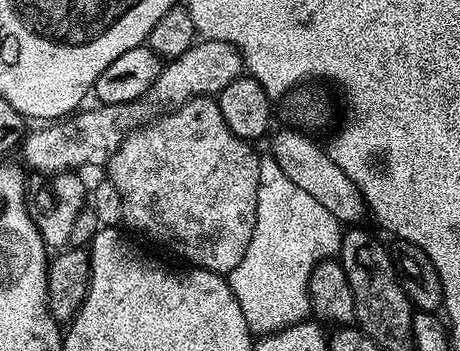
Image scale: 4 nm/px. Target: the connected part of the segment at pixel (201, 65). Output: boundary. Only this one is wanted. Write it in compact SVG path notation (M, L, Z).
M197 39L196 43L190 46L190 50L186 50L186 54L178 54L178 58L167 61L161 67L158 78L142 99L129 104L85 107L67 118L37 127L40 128L37 132L29 131L22 141L24 160L34 171L44 172L40 174L84 170L80 168L86 167L87 164L107 165L108 159L118 150L118 146L122 146L126 137L149 118L170 112L173 108L180 108L187 100L199 96L219 97L220 92L230 86L230 82L245 75L245 72L242 54L230 42Z

